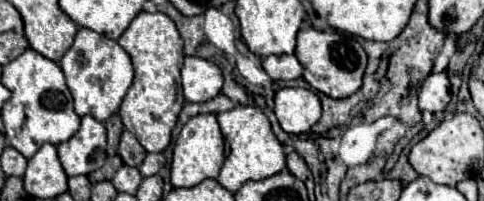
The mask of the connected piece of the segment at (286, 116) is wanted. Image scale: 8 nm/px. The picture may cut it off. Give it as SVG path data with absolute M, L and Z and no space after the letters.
M281 88L273 110L287 134L305 134L321 118L319 96L305 88Z

